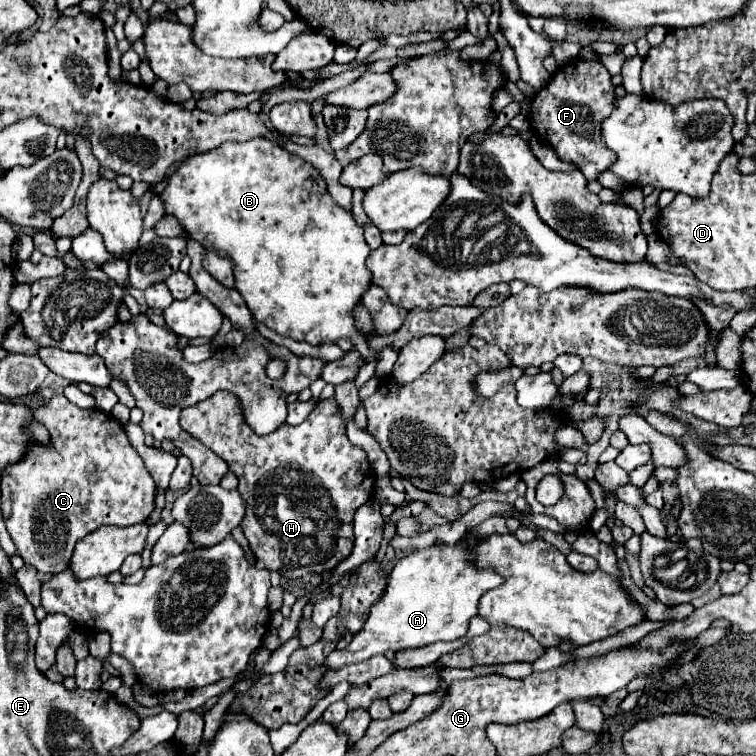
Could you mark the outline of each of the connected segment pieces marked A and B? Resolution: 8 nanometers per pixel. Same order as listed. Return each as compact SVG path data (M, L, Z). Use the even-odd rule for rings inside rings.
M460 541L454 547L446 545L446 547L428 547L428 549L420 549L420 551L412 551L406 557L402 557L392 573L388 575L388 583L386 589L382 593L382 597L372 605L370 615L362 627L362 631L358 631L352 639L352 643L346 649L340 651L332 651L326 657L326 669L342 669L346 665L352 663L360 663L360 661L368 661L374 655L386 655L388 651L398 653L404 649L418 649L418 647L426 647L430 643L436 641L454 641L466 635L468 631L468 621L478 615L478 601L480 597L488 591L488 589L496 589L504 583L504 579L490 571L490 569L476 569L470 563L470 553L464 547L466 543Z
M250 139L250 141L244 141L244 143L228 141L228 143L224 143L222 147L218 147L214 151L190 157L180 169L176 169L170 175L168 185L160 195L162 195L162 201L166 205L166 213L174 215L182 223L182 227L186 231L190 231L192 239L200 241L204 247L214 247L222 255L232 257L234 275L236 275L236 289L244 297L244 301L246 301L248 309L252 311L254 319L258 319L260 323L264 323L268 329L276 331L282 337L290 337L290 339L296 339L296 341L306 341L310 345L334 345L338 339L350 339L352 345L358 351L362 351L362 357L370 355L368 343L366 343L366 333L360 333L356 323L354 323L354 311L360 305L366 287L370 287L370 283L372 283L372 273L364 265L366 257L370 255L370 247L364 239L364 229L354 223L354 217L348 211L344 211L336 201L332 201L332 197L326 191L326 181L322 179L320 171L314 169L308 161L304 161L298 155L292 155L290 151L274 145L268 139Z

